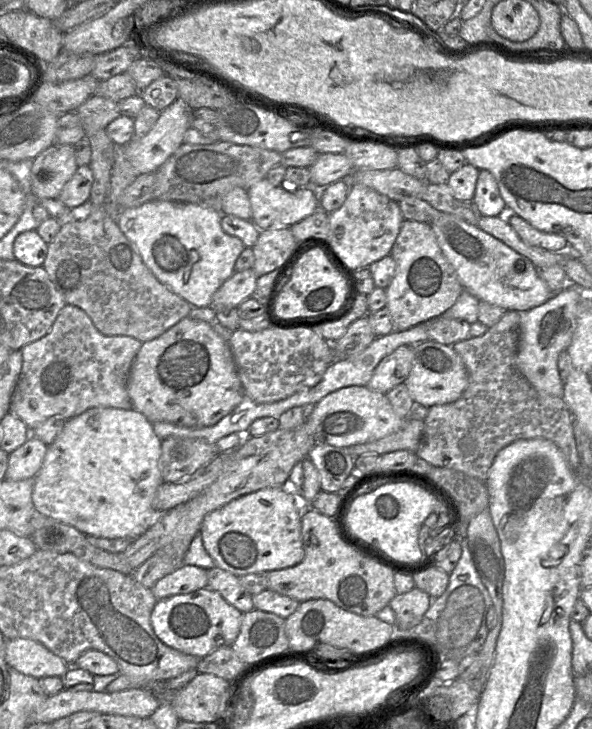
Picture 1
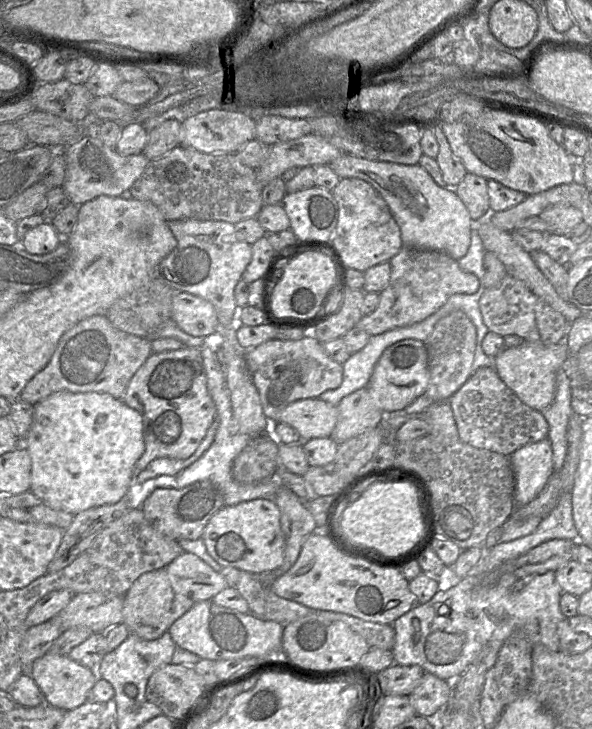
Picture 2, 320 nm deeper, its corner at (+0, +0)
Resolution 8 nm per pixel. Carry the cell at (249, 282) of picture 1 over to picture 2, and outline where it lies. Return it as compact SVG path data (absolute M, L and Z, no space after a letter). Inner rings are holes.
M175 292L172 320L180 329L195 337L207 337L218 331L214 306L207 300L187 292Z

